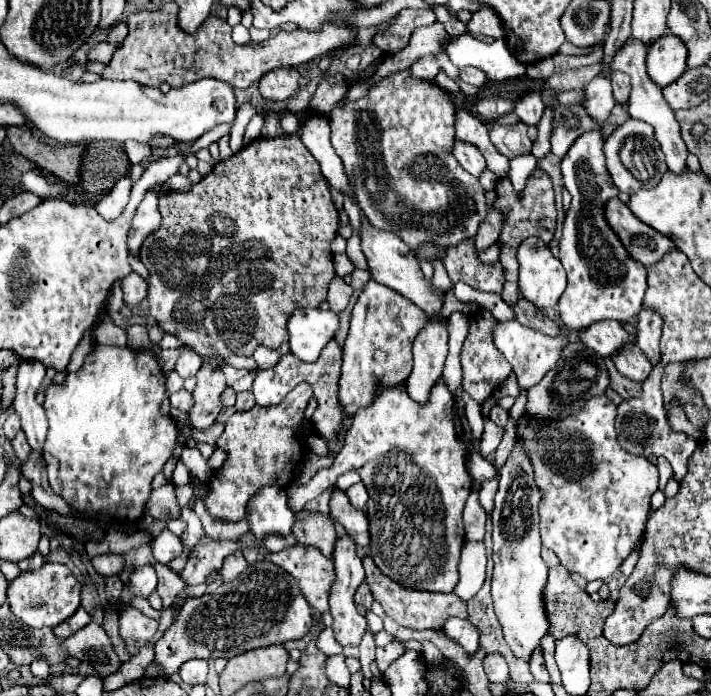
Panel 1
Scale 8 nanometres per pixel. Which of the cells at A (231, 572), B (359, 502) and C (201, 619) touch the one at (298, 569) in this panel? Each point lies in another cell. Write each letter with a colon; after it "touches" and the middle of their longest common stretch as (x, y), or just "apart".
A: apart
B: apart
C: touches (292, 577)

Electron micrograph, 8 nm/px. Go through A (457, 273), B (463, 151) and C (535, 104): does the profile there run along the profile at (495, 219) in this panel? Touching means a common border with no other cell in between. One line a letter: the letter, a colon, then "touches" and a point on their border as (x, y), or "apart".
A: touches (475, 245)
B: apart
C: apart

